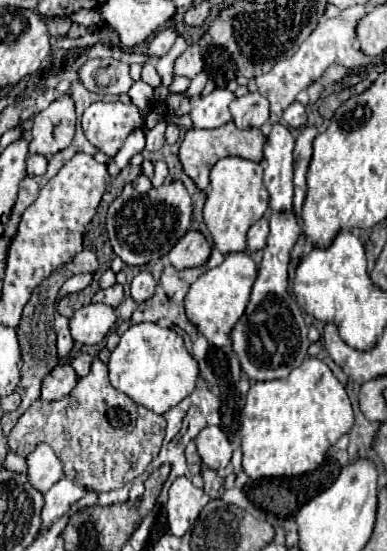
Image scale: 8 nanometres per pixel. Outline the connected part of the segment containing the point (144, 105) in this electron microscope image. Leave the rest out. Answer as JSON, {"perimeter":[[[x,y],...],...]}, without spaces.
{"perimeter":[[[139,80],[139,82],[133,82],[133,86],[129,88],[127,94],[129,94],[131,102],[135,102],[135,106],[139,106],[139,110],[143,110],[143,116],[145,116],[153,104],[153,88]]]}

